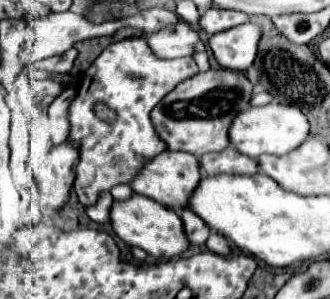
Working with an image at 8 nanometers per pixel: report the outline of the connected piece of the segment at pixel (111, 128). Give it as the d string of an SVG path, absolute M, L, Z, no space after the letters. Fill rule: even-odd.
M143 37L111 44L89 66L85 78L81 78L77 96L69 106L69 142L79 150L73 190L85 208L93 206L99 196L109 192L113 186L131 184L147 160L155 158L157 152L167 150L151 124L151 110L159 100L163 100L163 96L167 96L167 92L197 72L199 68L193 58L157 58L151 54L151 48ZM125 58L129 58L129 64L125 64ZM97 102L103 102L115 112L111 122L105 122L95 114L93 106Z

